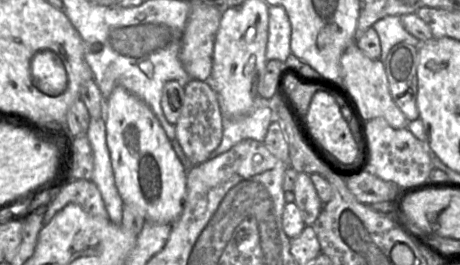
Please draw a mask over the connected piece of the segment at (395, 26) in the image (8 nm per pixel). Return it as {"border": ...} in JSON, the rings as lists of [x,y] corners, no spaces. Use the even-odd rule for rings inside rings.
{"border":[[[386,16],[375,22],[372,28],[378,34],[381,47],[381,55],[379,60],[382,63],[391,50],[398,43],[407,43],[412,46],[420,46],[420,40],[409,34],[403,27],[400,16]]]}

